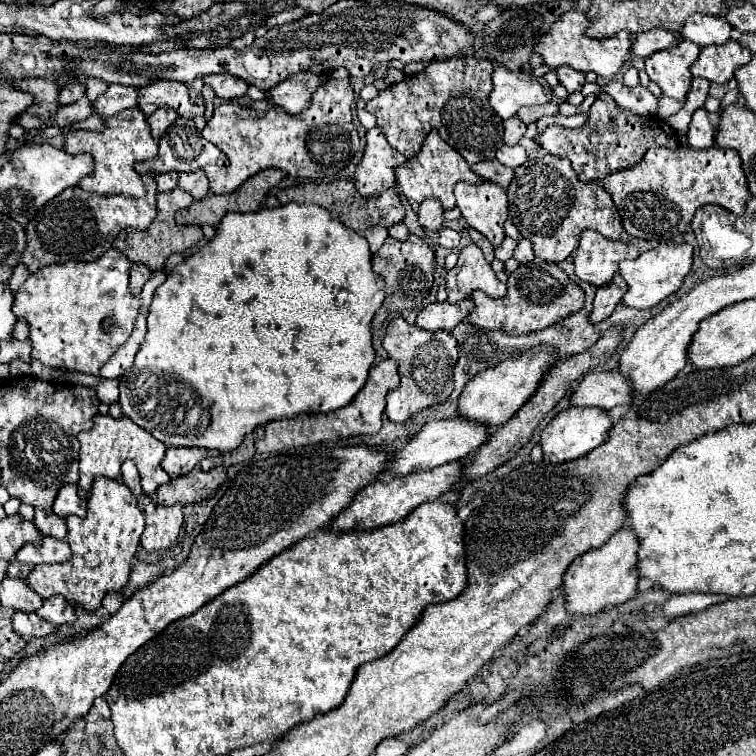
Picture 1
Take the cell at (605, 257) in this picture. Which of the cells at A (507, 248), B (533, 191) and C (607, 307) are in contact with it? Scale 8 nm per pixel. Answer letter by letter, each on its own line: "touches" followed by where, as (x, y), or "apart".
A: apart
B: touches (598, 232)
C: touches (609, 282)

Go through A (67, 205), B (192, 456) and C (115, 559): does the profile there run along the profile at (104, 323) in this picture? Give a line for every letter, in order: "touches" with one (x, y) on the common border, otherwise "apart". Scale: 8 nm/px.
A: touches (71, 260)
B: apart
C: apart

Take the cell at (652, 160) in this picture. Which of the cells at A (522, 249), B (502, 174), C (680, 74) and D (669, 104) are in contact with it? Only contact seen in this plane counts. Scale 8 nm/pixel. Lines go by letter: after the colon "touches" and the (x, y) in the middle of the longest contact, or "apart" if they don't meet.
A: apart
B: apart
C: apart
D: apart

